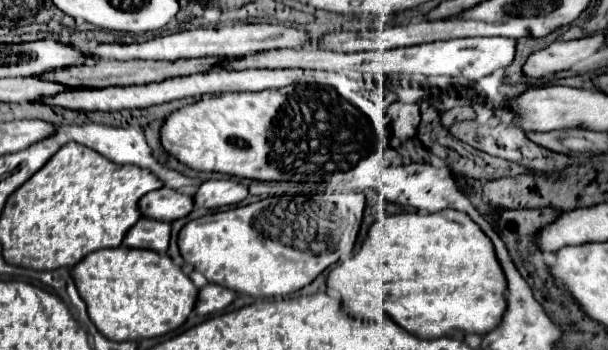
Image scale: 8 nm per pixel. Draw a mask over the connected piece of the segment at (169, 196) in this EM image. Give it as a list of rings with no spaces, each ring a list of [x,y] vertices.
[[[162,186],[158,190],[144,194],[138,202],[138,210],[144,218],[154,218],[154,220],[162,220],[162,222],[172,222],[176,218],[190,214],[192,206],[194,206],[192,196],[170,190],[168,186]]]

